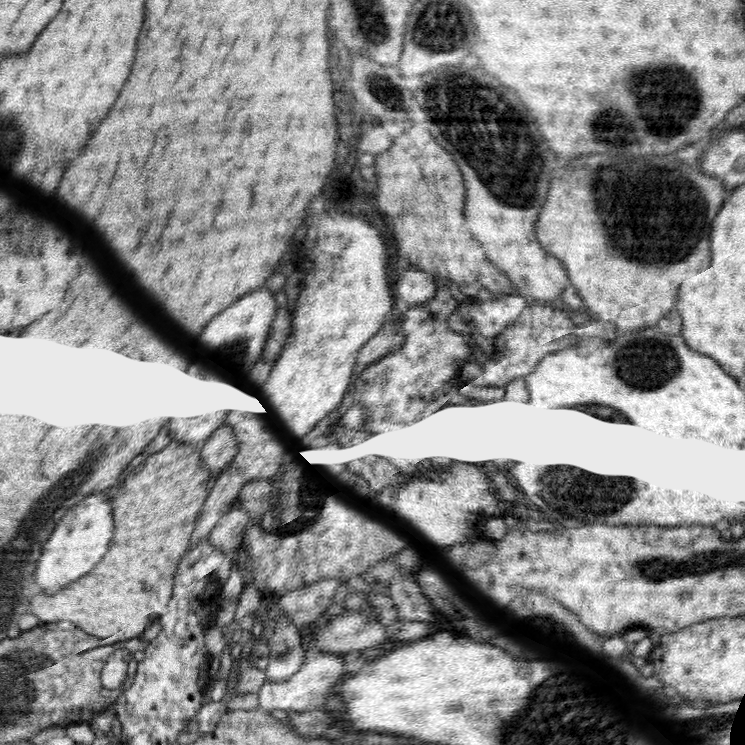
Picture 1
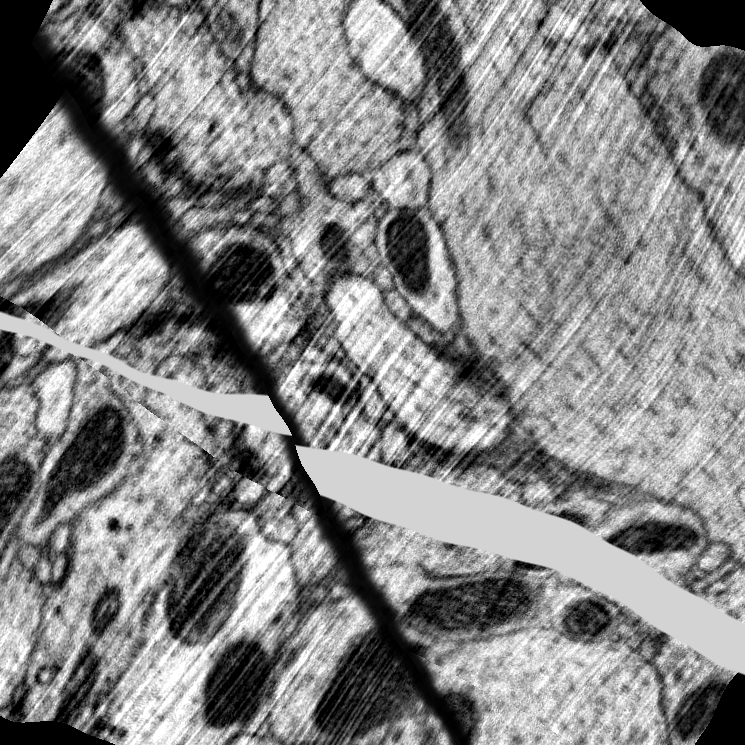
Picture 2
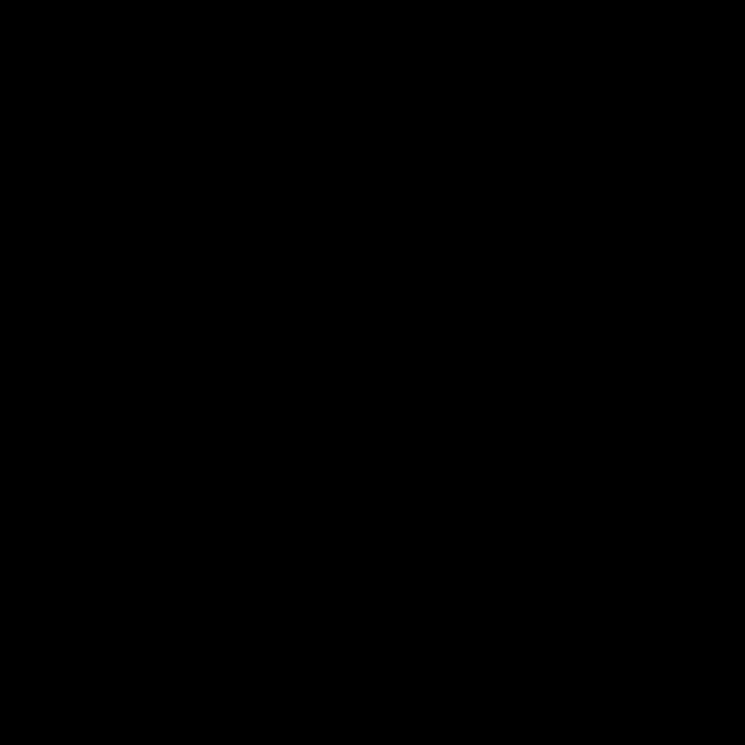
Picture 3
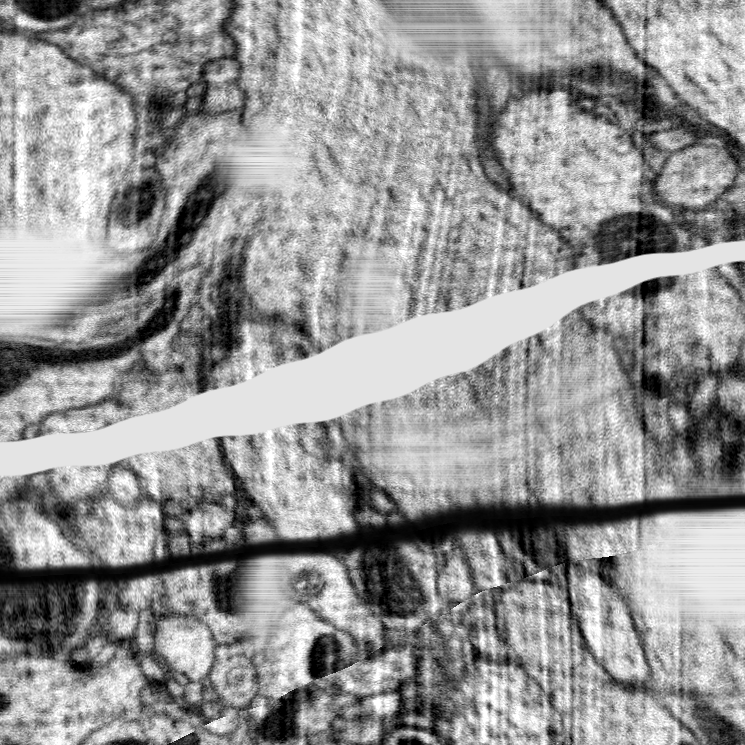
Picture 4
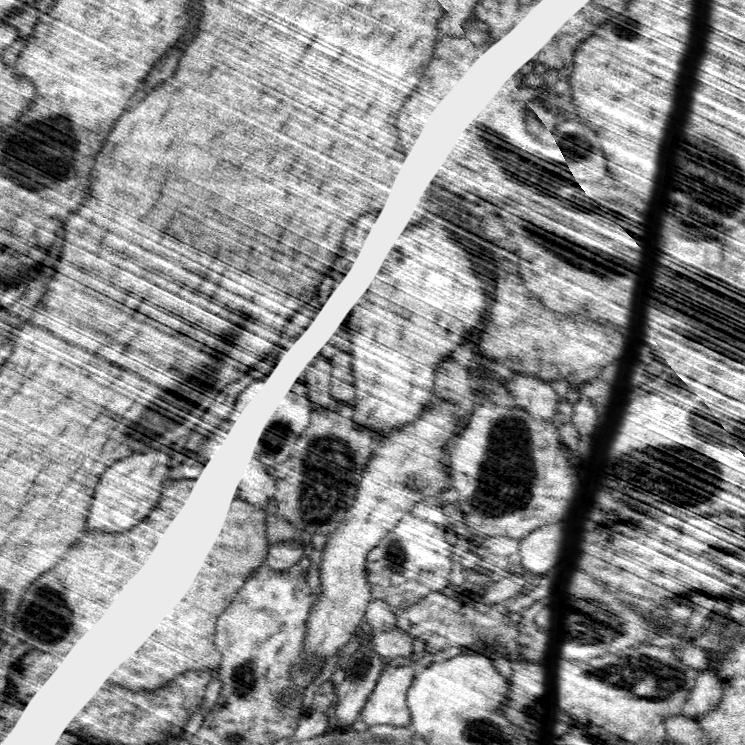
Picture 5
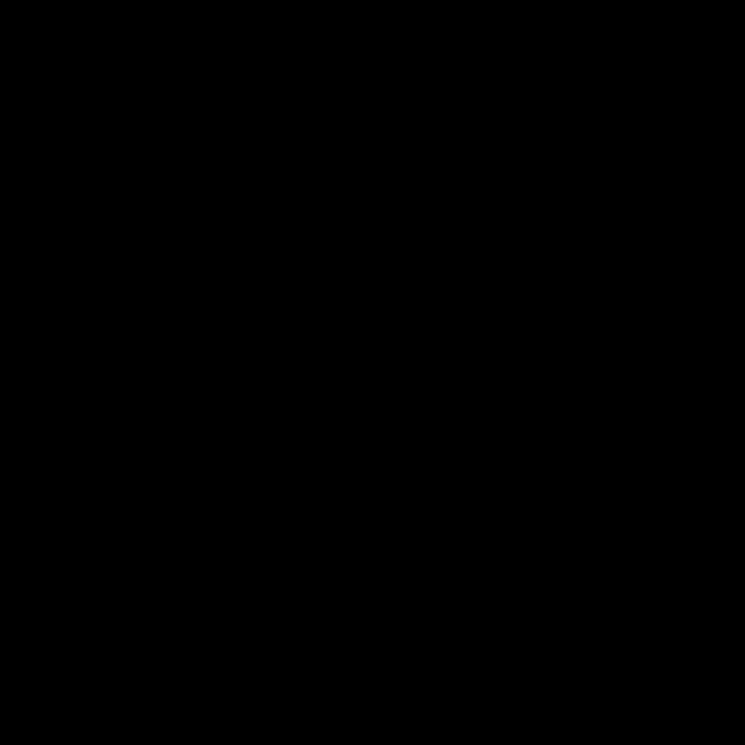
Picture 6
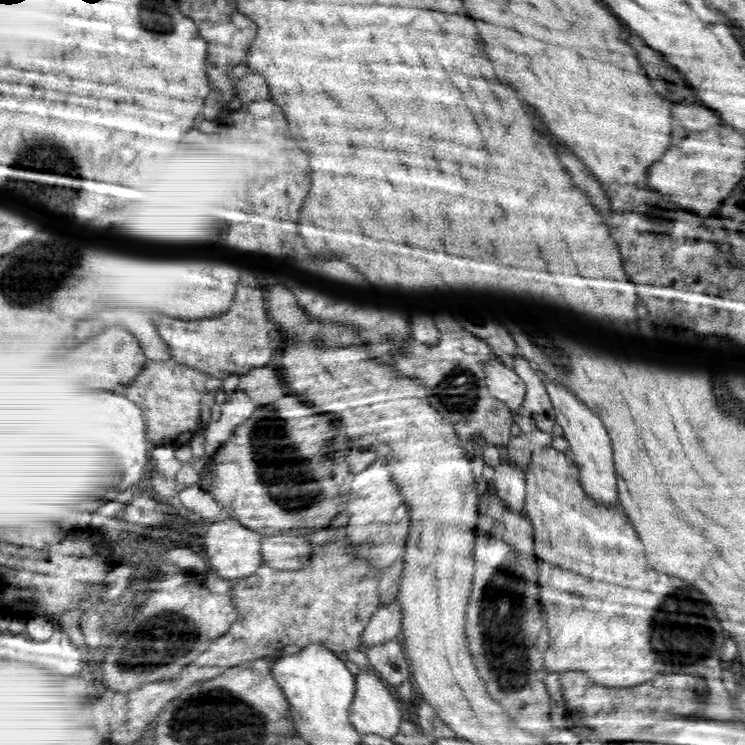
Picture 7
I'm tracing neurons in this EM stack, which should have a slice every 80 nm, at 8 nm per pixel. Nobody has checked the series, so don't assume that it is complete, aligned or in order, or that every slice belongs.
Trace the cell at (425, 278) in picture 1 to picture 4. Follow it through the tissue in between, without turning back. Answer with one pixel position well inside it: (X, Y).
(211, 519)

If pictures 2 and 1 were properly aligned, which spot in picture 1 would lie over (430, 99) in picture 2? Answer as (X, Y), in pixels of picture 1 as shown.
(110, 469)

